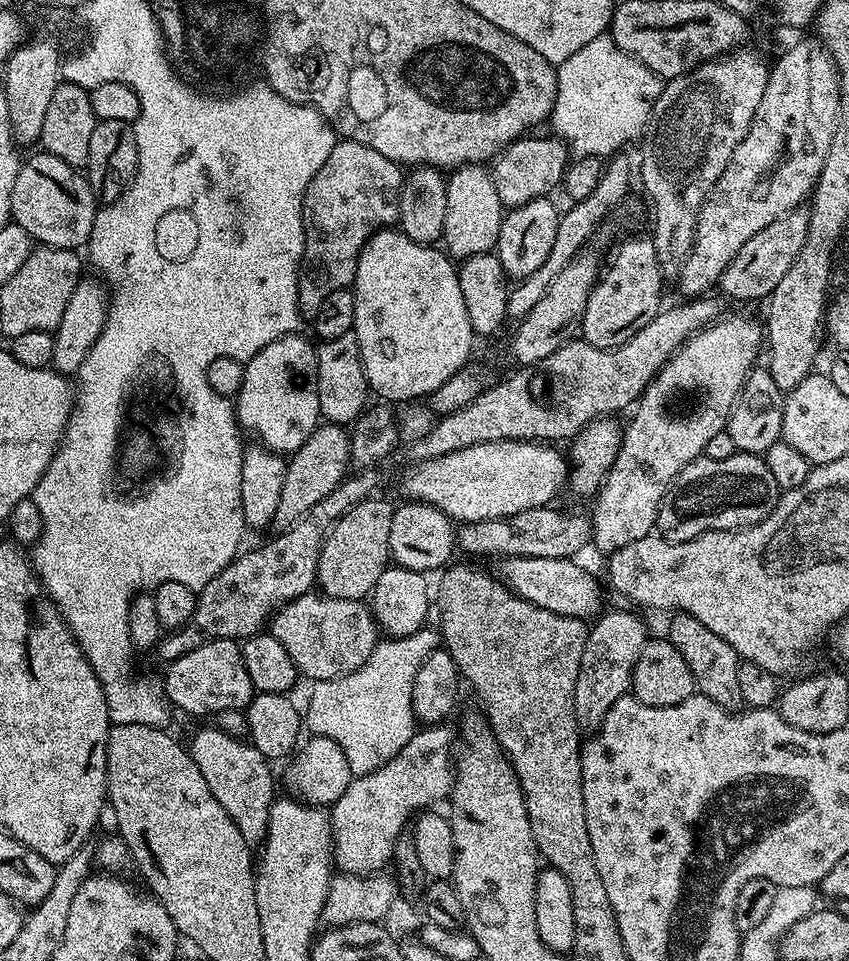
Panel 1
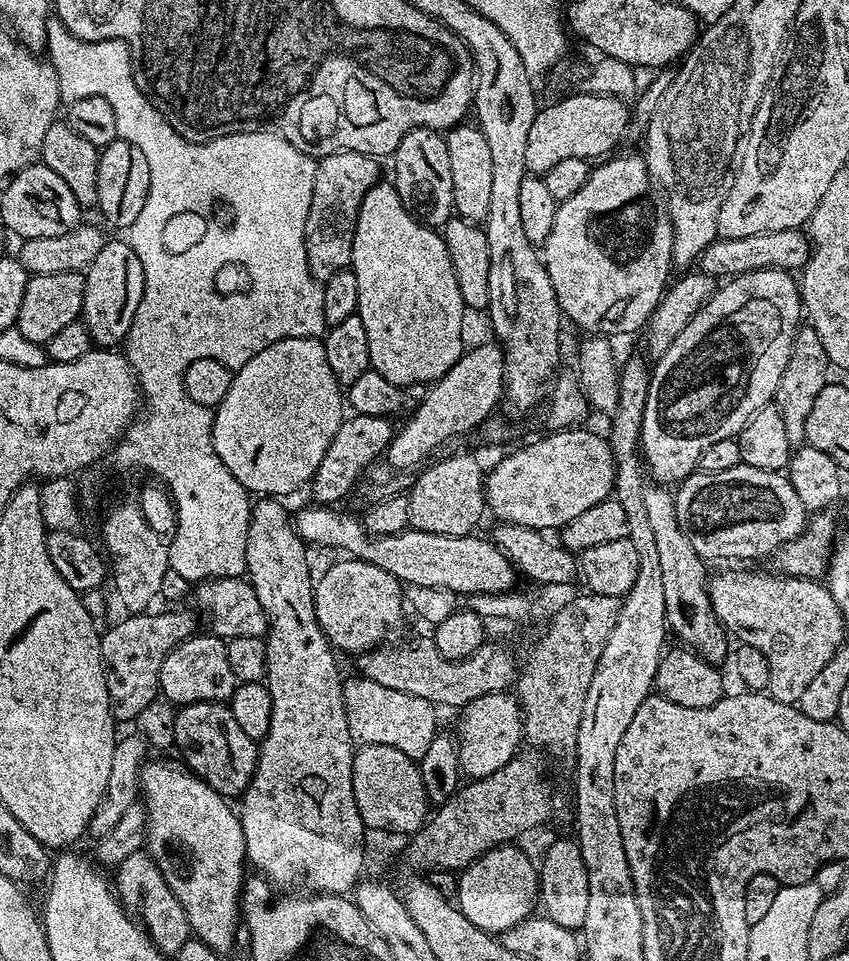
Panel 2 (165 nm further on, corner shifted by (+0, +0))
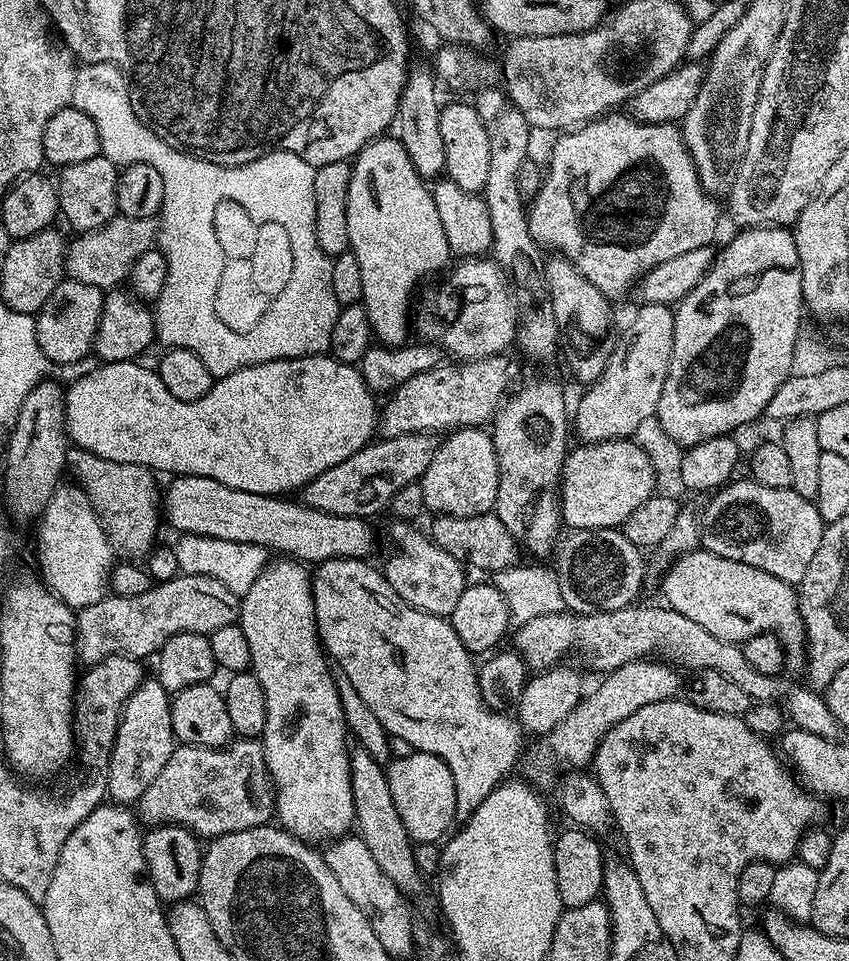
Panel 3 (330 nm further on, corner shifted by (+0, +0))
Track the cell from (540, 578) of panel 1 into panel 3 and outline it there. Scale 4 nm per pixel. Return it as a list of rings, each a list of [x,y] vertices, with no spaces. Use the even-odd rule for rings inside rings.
[[[176,476],[173,481],[168,492],[166,488],[163,493],[162,512],[166,524],[177,528],[180,534],[210,536],[239,544],[257,544],[301,562],[368,558],[376,544],[376,536],[368,525],[371,523],[358,516],[326,514],[302,502],[296,501],[295,504],[292,498],[234,490],[222,482],[214,482],[214,478]]]

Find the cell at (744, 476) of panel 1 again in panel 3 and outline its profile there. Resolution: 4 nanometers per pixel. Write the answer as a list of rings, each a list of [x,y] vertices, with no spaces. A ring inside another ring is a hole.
[[[745,478],[733,479],[711,497],[700,516],[700,548],[705,552],[713,552],[722,558],[730,558],[734,562],[742,562],[746,566],[754,566],[758,570],[766,570],[766,574],[774,574],[787,584],[798,586],[805,577],[809,563],[817,553],[818,544],[822,541],[825,522],[818,514],[813,501],[802,498],[794,489],[770,490],[770,486],[762,486],[758,481]]]

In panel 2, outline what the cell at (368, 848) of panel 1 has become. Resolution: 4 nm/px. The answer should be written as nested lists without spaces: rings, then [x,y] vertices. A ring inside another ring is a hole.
[[[507,691],[491,692],[474,698],[459,713],[460,732],[458,731],[459,771],[465,777],[477,780],[502,770],[521,751],[524,740],[524,721],[515,695]]]

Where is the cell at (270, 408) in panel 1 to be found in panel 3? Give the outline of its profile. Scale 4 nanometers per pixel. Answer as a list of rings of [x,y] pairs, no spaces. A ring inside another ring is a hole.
[[[330,354],[318,356],[299,356],[289,360],[271,360],[254,366],[246,366],[229,376],[219,377],[213,383],[212,389],[202,398],[194,402],[182,402],[166,390],[159,371],[143,368],[136,360],[123,360],[113,364],[101,363],[100,368],[85,371],[83,376],[77,376],[67,385],[64,394],[64,427],[68,433],[68,439],[73,445],[98,458],[109,460],[112,463],[137,464],[139,468],[151,469],[153,473],[172,472],[176,476],[201,476],[202,478],[214,478],[214,482],[222,482],[234,490],[246,490],[250,494],[266,494],[267,496],[283,497],[292,494],[292,491],[303,489],[322,470],[330,470],[330,466],[338,466],[338,462],[346,462],[354,454],[364,449],[378,432],[378,403],[377,397],[366,386],[359,367],[347,364],[341,360],[335,360]]]

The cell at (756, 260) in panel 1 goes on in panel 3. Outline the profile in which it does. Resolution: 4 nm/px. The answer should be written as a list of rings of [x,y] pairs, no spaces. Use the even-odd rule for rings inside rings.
[[[667,304],[639,305],[628,333],[615,341],[606,366],[594,383],[583,389],[584,397],[574,404],[574,436],[585,444],[607,440],[626,440],[656,414],[662,386],[674,350],[674,312]]]

